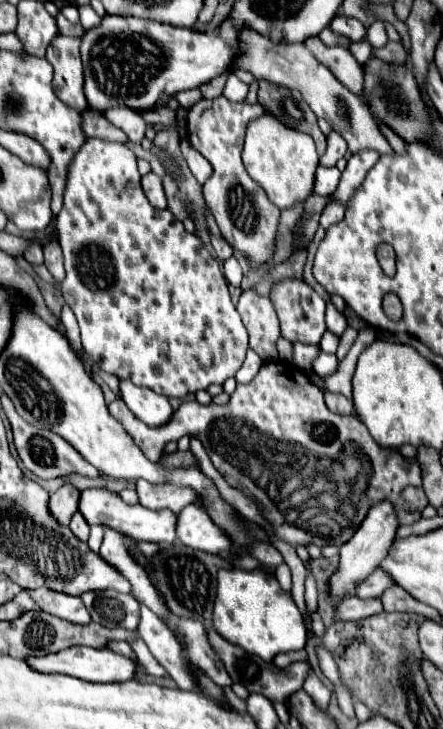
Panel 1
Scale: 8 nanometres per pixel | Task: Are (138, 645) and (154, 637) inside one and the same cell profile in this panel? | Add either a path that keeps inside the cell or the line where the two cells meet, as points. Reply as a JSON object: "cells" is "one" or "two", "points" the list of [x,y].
{"cells":"two","points":[[139,637],[144,640],[152,656],[167,670],[169,677]]}

